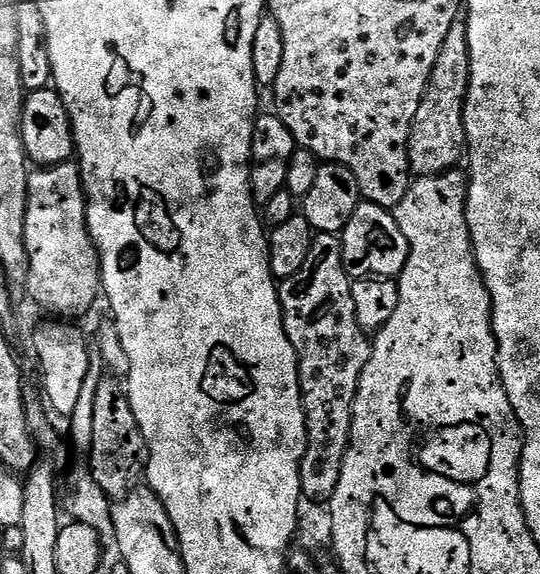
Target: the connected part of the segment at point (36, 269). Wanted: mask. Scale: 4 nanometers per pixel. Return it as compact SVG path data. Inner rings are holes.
M70 160L59 164L58 166L47 166L37 168L29 175L29 195L27 196L27 224L25 225L25 243L27 244L27 256L29 257L29 284L27 287L28 297L33 297L39 305L45 310L50 310L53 314L62 314L60 316L65 320L77 320L80 314L85 314L93 305L96 304L97 298L102 297L102 279L101 279L101 256L97 251L97 245L93 242L93 236L89 231L87 222L87 210L89 204L85 198L85 181L82 178L81 167L76 161Z

